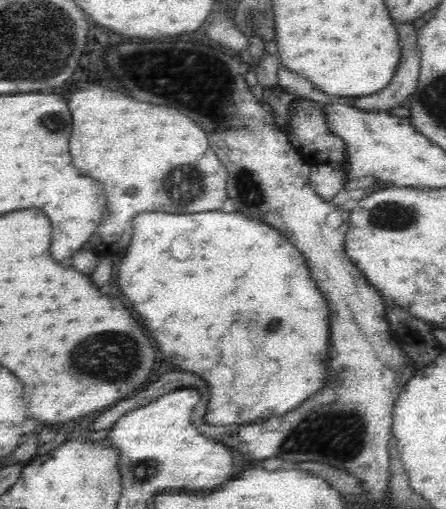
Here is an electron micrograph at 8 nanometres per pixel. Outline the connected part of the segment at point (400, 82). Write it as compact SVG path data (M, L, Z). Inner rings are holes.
M404 22L398 28L400 46L402 46L402 62L398 66L398 72L394 80L380 92L369 97L358 97L354 107L366 111L386 111L387 108L400 106L402 100L414 92L418 78L418 46L416 46L416 28L410 22Z

